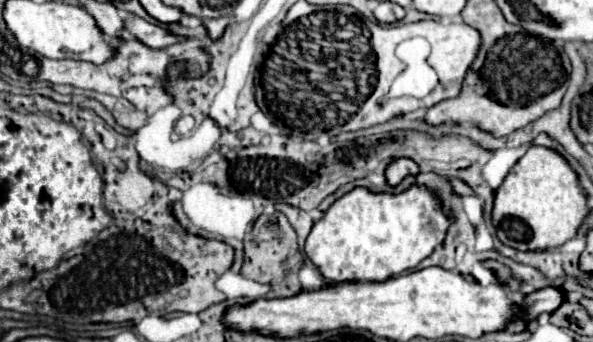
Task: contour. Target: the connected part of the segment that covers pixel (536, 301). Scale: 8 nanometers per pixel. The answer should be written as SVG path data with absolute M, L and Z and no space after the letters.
M544 287L524 297L524 317L534 319L540 313L552 313L564 303L564 291L560 287Z

